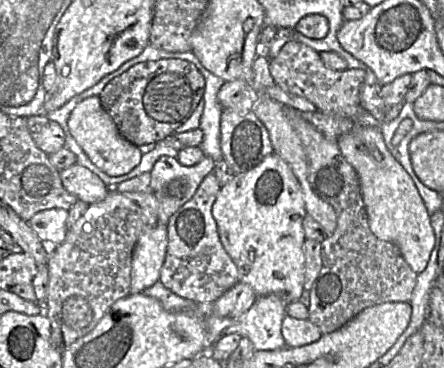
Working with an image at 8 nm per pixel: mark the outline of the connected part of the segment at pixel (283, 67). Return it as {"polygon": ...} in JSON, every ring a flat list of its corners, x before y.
{"polygon":[[295,40,286,42,270,60,270,74,283,91,306,98,317,111,354,119,360,115,360,90,365,73,360,69,332,70,327,68,319,53]]}

